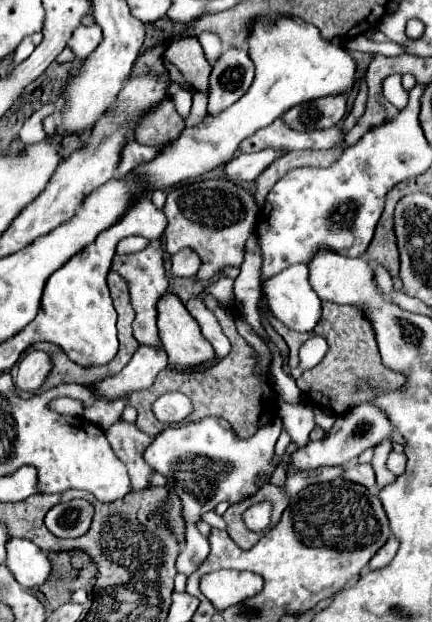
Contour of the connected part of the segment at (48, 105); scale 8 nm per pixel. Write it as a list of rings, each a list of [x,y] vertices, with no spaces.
[[[45,102],[45,106],[41,106],[41,110],[35,112],[35,114],[23,124],[23,128],[21,128],[21,132],[19,132],[21,140],[23,140],[25,144],[35,144],[35,142],[45,140],[47,134],[45,134],[45,130],[43,130],[41,120],[43,120],[45,116],[53,114],[53,112],[55,112],[55,102]]]

